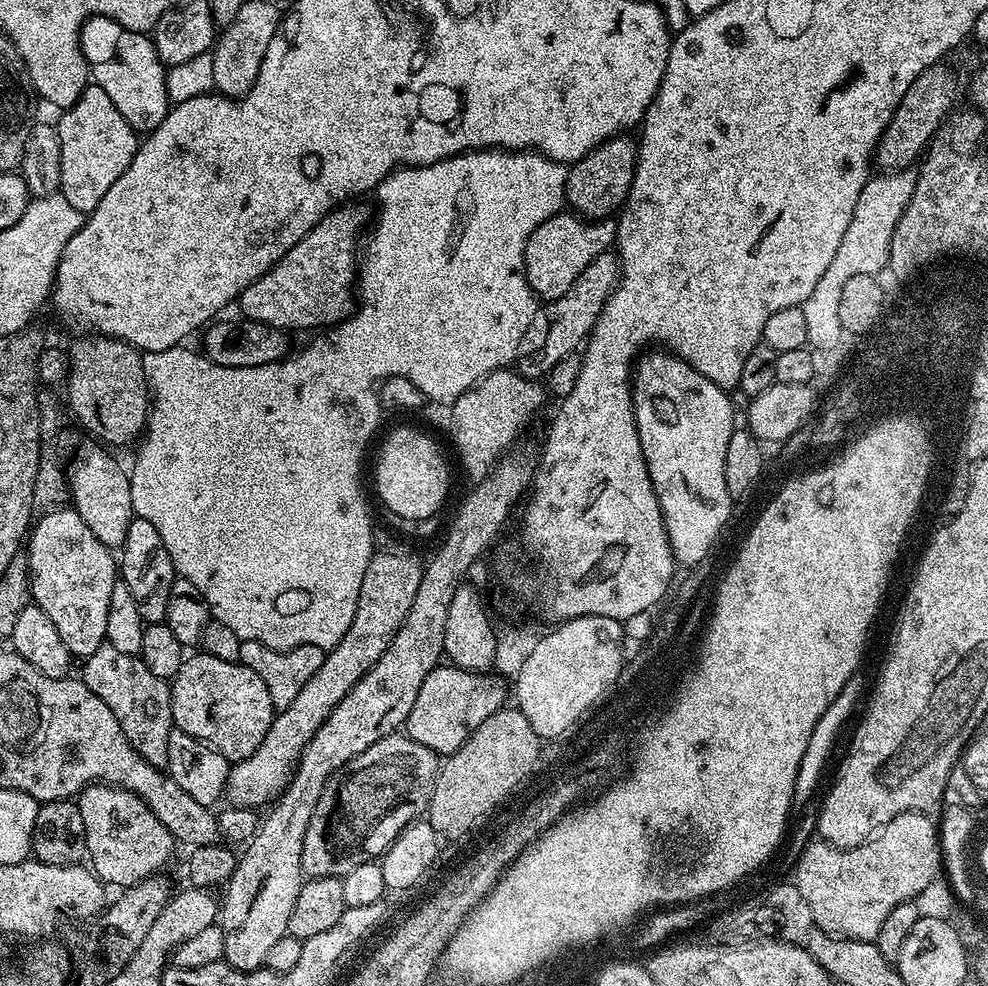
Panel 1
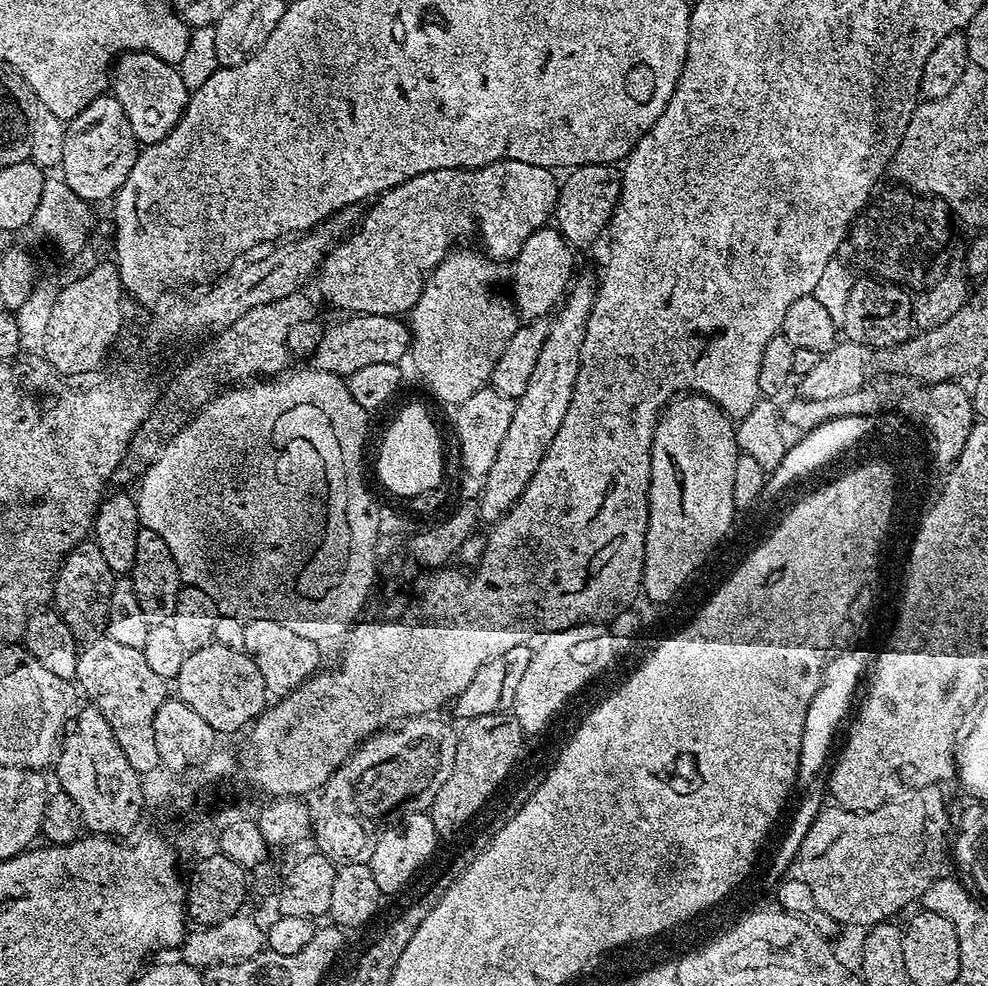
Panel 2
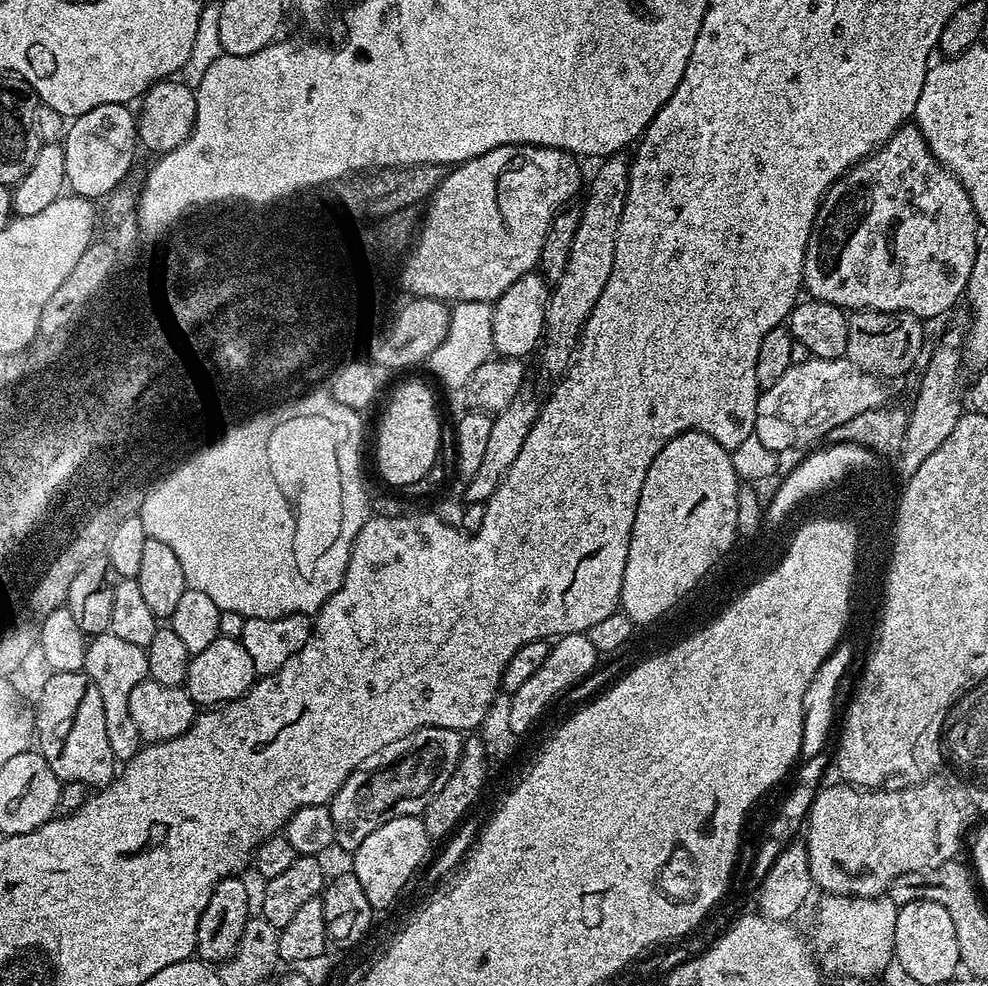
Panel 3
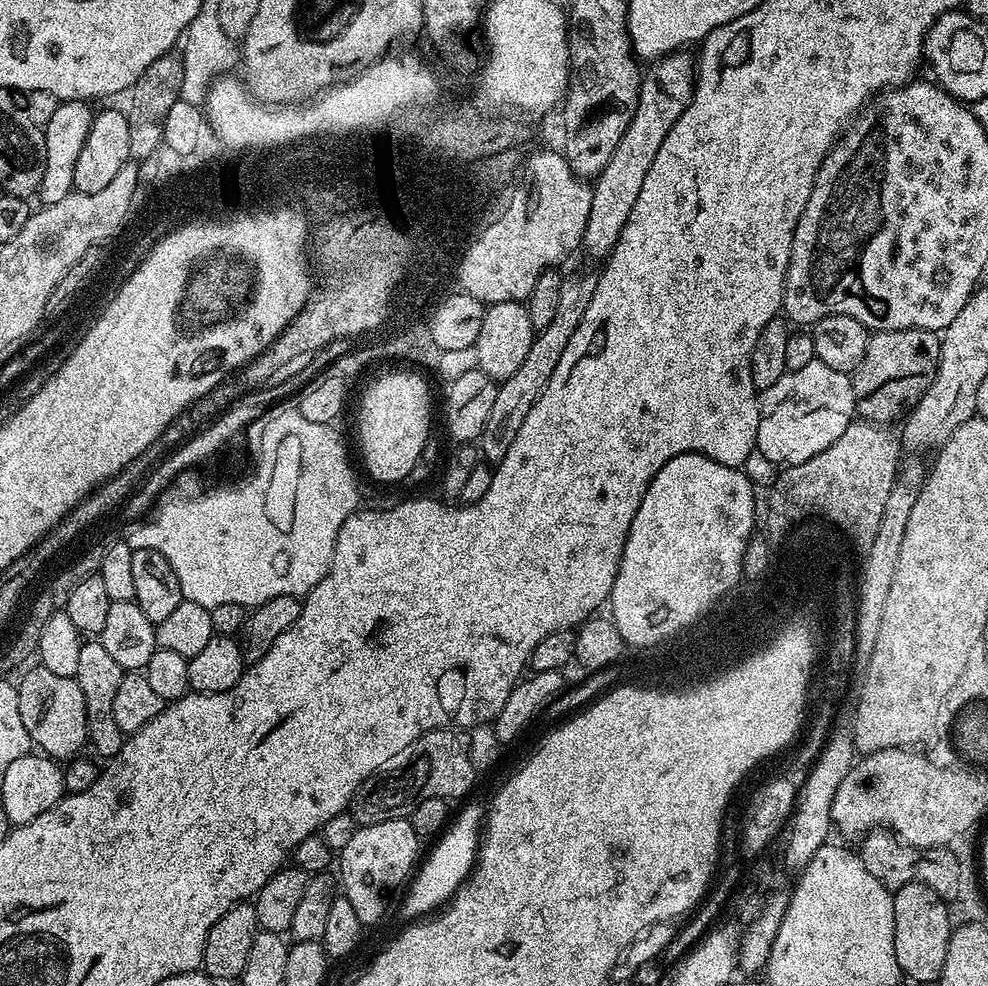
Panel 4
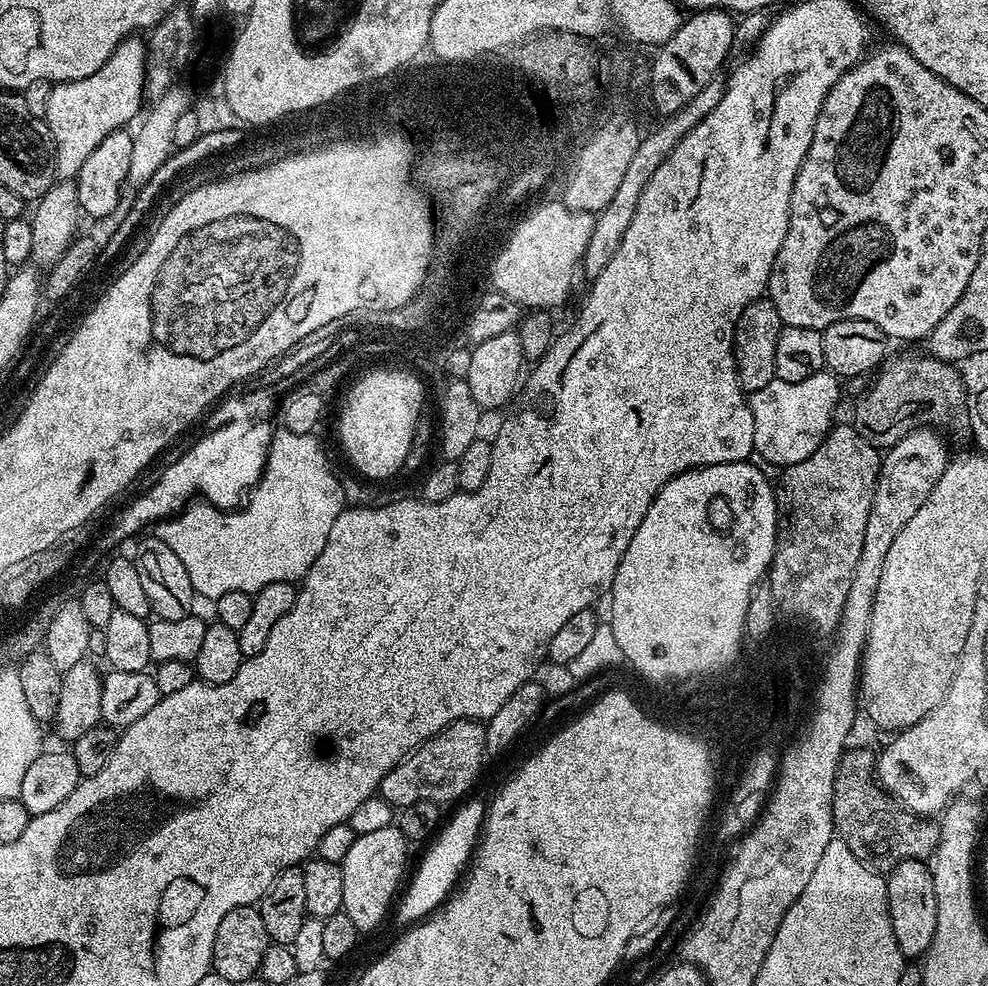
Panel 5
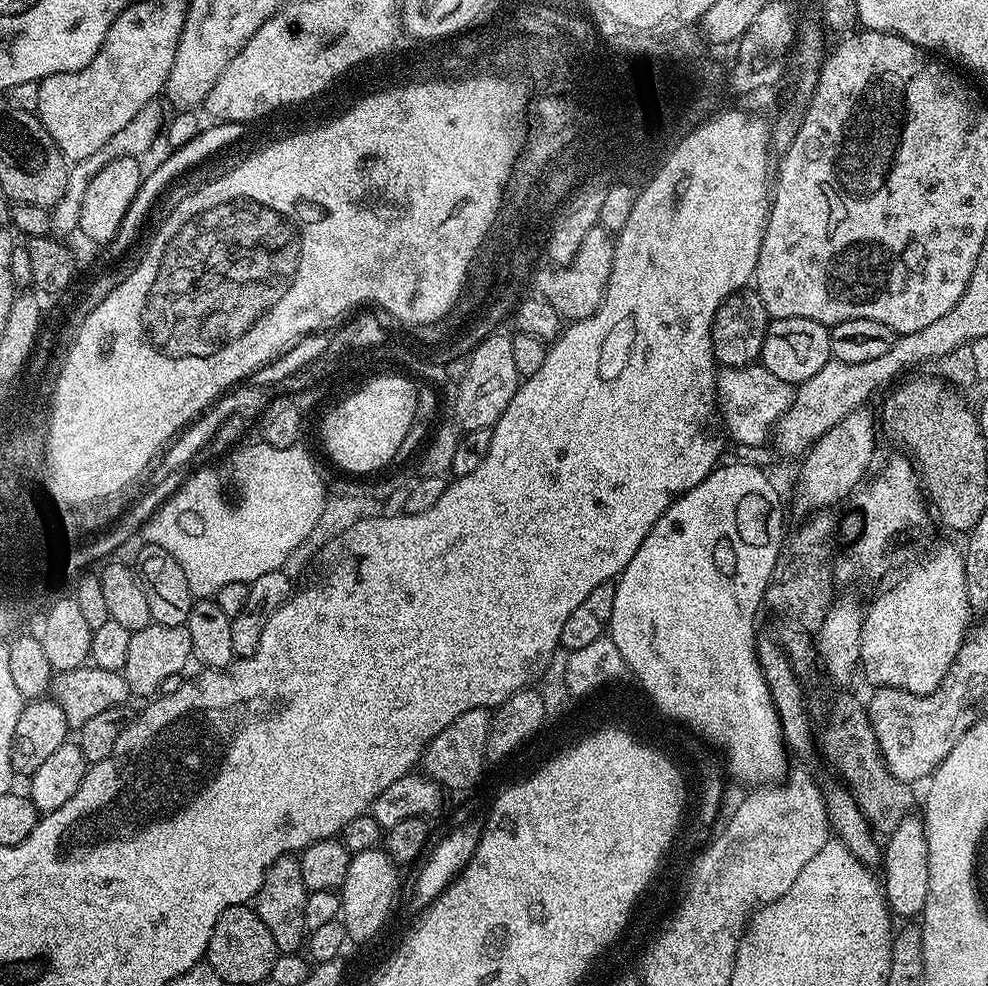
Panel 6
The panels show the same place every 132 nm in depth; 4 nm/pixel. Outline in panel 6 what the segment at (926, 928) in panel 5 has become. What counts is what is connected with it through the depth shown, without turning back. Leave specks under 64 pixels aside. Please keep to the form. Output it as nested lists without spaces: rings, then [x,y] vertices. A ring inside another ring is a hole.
[[[909,814],[902,818],[902,822],[892,833],[887,835],[887,842],[882,848],[882,867],[884,866],[884,876],[882,872],[882,891],[885,900],[888,901],[888,910],[893,917],[908,916],[904,918],[916,918],[923,913],[926,906],[926,894],[930,890],[930,862],[928,861],[928,843],[926,842],[926,830],[924,821],[919,815]]]

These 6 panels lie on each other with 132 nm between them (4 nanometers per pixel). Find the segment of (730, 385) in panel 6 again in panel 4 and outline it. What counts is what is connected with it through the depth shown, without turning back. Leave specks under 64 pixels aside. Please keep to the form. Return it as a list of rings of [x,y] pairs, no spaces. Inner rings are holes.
[[[817,359],[802,366],[802,370],[785,372],[774,386],[763,389],[759,402],[756,450],[777,466],[801,464],[814,454],[822,454],[826,446],[842,438],[846,426],[853,424],[856,410],[851,375],[830,370],[826,362]]]

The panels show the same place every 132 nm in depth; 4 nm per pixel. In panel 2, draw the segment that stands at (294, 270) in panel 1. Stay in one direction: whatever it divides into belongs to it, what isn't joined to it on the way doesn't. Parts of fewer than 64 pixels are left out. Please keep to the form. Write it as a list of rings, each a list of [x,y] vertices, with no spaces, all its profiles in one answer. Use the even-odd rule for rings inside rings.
[[[495,160],[492,164],[483,164],[481,168],[471,170],[461,170],[458,168],[443,168],[442,170],[430,170],[426,174],[418,174],[398,186],[394,186],[388,192],[382,192],[367,205],[368,210],[361,215],[360,223],[351,231],[321,262],[318,271],[314,276],[319,299],[325,300],[328,304],[333,304],[336,308],[341,308],[344,314],[382,314],[383,316],[399,316],[411,313],[412,307],[420,301],[420,295],[424,293],[425,279],[435,272],[436,268],[444,257],[453,251],[455,242],[459,236],[468,236],[475,230],[480,235],[480,244],[485,248],[487,259],[492,262],[500,260],[515,261],[518,250],[522,250],[522,242],[530,238],[530,234],[537,232],[539,228],[545,227],[553,219],[556,210],[556,199],[558,198],[558,176],[553,169],[542,166],[530,166],[530,162],[514,162],[513,160]]]

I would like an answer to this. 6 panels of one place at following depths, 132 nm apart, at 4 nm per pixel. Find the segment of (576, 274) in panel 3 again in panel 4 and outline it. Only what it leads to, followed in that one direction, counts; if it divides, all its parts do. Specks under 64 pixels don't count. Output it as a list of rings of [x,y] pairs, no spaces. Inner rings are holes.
[[[687,51],[670,52],[661,56],[651,65],[652,68],[643,73],[638,94],[638,106],[630,118],[630,126],[626,126],[626,134],[614,146],[614,154],[610,154],[610,162],[594,178],[592,197],[590,198],[590,218],[586,218],[583,251],[592,256],[607,257],[608,253],[622,234],[622,226],[626,226],[626,218],[630,218],[630,210],[634,202],[638,202],[638,193],[642,190],[642,182],[646,182],[646,174],[650,174],[650,166],[658,155],[658,146],[666,142],[666,134],[682,118],[686,106],[692,101],[694,87],[694,60],[688,57]]]

